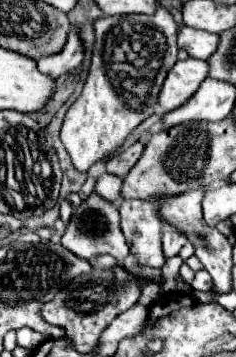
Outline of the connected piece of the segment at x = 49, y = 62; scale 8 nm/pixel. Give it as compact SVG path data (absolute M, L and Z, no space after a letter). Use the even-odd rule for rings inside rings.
M73 27L63 51L59 55L41 57L37 61L37 67L45 75L51 75L51 79L59 79L61 75L67 75L67 73L75 71L81 65L81 61L83 61L83 45L81 45L79 35L77 35L77 31Z

